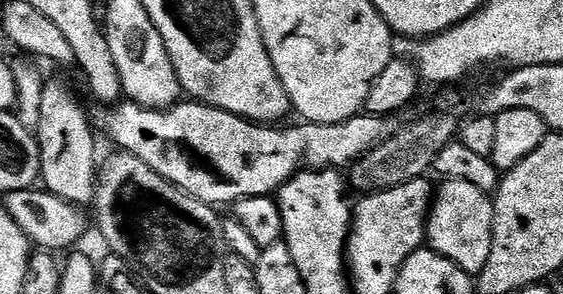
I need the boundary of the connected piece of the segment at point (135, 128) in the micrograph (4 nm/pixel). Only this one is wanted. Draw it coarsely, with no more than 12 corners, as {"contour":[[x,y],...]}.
{"contour":[[126,99],[96,125],[205,205],[277,194],[388,137],[373,115],[291,129]]}

